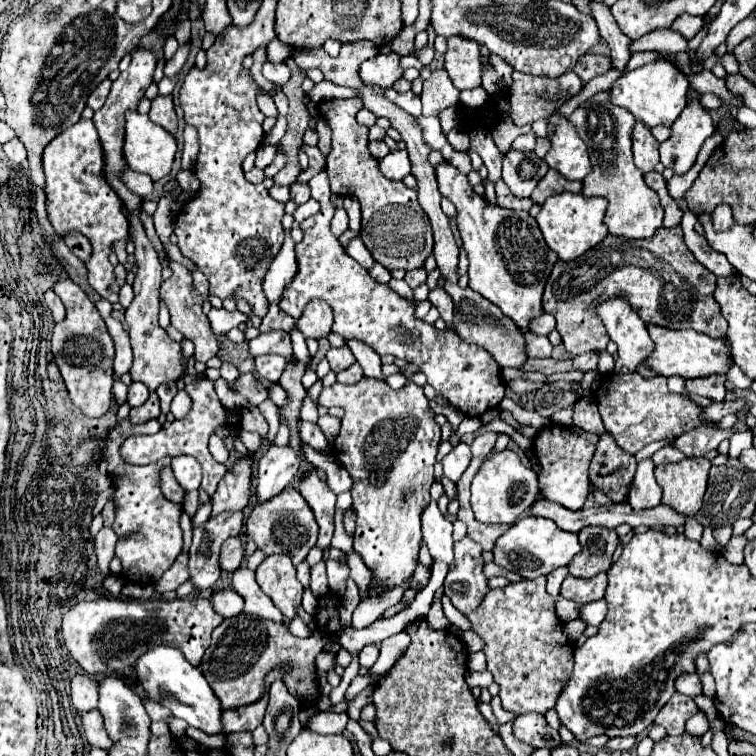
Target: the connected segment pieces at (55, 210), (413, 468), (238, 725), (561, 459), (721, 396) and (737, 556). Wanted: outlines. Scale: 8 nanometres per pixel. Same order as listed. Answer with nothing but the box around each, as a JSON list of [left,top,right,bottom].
[[43,120,129,302],[317,378,441,590],[223,694,267,734],[533,424,597,510],[687,376,725,402],[721,536,747,564]]

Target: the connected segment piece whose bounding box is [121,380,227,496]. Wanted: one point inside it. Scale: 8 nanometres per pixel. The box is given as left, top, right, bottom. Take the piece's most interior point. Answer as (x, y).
(190, 436)

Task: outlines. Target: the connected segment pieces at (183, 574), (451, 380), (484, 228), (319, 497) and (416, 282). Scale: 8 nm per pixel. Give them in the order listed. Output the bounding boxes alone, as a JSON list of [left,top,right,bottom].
[[155,552,189,594],[279,170,505,416],[435,162,557,332],[299,468,335,550],[405,268,427,288]]

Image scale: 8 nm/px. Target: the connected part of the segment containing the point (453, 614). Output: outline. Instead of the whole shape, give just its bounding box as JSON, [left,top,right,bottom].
[443,596,471,632]

